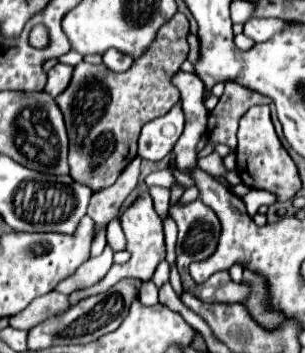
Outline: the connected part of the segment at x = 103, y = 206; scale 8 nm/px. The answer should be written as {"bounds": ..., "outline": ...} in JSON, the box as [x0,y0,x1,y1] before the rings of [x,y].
{"bounds":[87,157,141,235],"outline":[[[135,157],[129,163],[129,167],[119,175],[119,179],[111,187],[93,193],[91,203],[89,203],[89,209],[87,209],[87,215],[95,221],[95,235],[103,227],[107,227],[113,219],[119,217],[119,209],[121,209],[123,201],[137,187],[139,165],[141,165],[141,159]]]}

